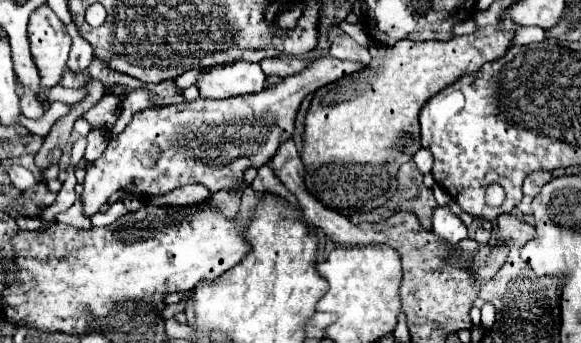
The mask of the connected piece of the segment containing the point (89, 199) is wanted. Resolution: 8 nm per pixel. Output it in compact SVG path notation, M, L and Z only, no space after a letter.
M323 56L303 72L289 76L259 94L225 100L197 98L193 102L137 112L121 136L117 136L117 140L109 140L107 150L87 170L81 194L83 214L91 218L119 188L139 198L165 194L189 182L205 184L211 194L231 190L233 182L243 178L243 170L247 166L259 168L269 162L269 156L277 152L277 144L281 144L285 136L293 134L297 108L309 92L363 68L367 68L367 64Z

